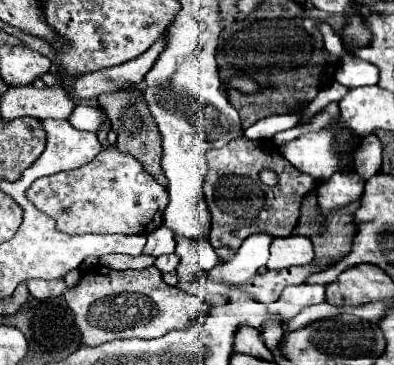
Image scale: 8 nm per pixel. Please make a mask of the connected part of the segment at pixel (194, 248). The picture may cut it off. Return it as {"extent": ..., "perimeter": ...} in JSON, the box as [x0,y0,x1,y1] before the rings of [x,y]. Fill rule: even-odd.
{"extent":[176,233,218,281],"perimeter":[[[208,233],[198,239],[186,239],[176,235],[176,255],[180,255],[180,265],[176,269],[180,281],[194,281],[200,271],[210,271],[218,263],[218,255],[214,253]]]}

